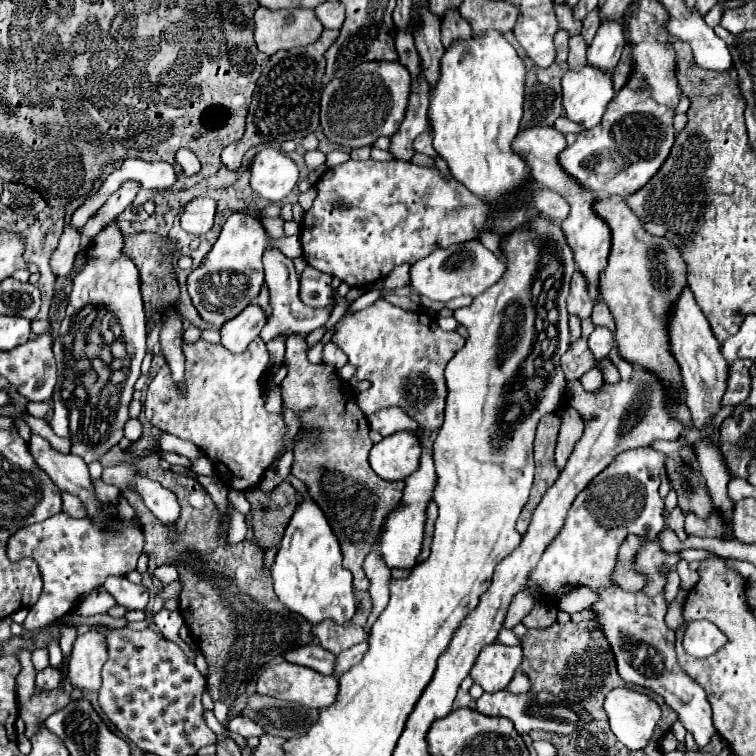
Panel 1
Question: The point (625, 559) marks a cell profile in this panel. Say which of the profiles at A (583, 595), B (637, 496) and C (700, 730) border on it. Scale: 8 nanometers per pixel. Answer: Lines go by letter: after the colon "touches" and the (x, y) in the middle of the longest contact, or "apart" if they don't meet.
A: apart
B: touches (633, 559)
C: touches (626, 590)

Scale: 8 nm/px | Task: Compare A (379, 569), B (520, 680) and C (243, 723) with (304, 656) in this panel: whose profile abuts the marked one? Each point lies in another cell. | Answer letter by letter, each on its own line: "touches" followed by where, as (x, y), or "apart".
A: apart
B: apart
C: apart

